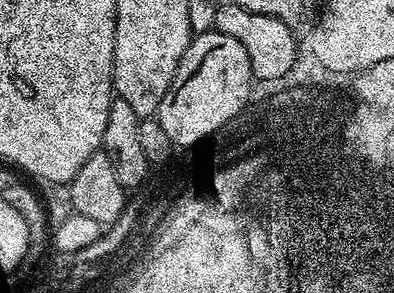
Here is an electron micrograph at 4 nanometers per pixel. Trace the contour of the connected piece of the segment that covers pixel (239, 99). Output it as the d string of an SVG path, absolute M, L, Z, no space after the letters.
M216 30L202 32L194 35L189 41L187 50L179 62L179 70L175 70L175 78L167 94L163 94L163 102L159 102L155 119L159 122L159 126L163 126L167 138L171 138L173 145L181 150L192 149L197 146L197 137L213 131L217 124L224 127L246 109L251 100L249 95L253 92L253 84L255 85L255 77L251 70L251 58L247 58L247 50L243 50L242 44L236 38Z

